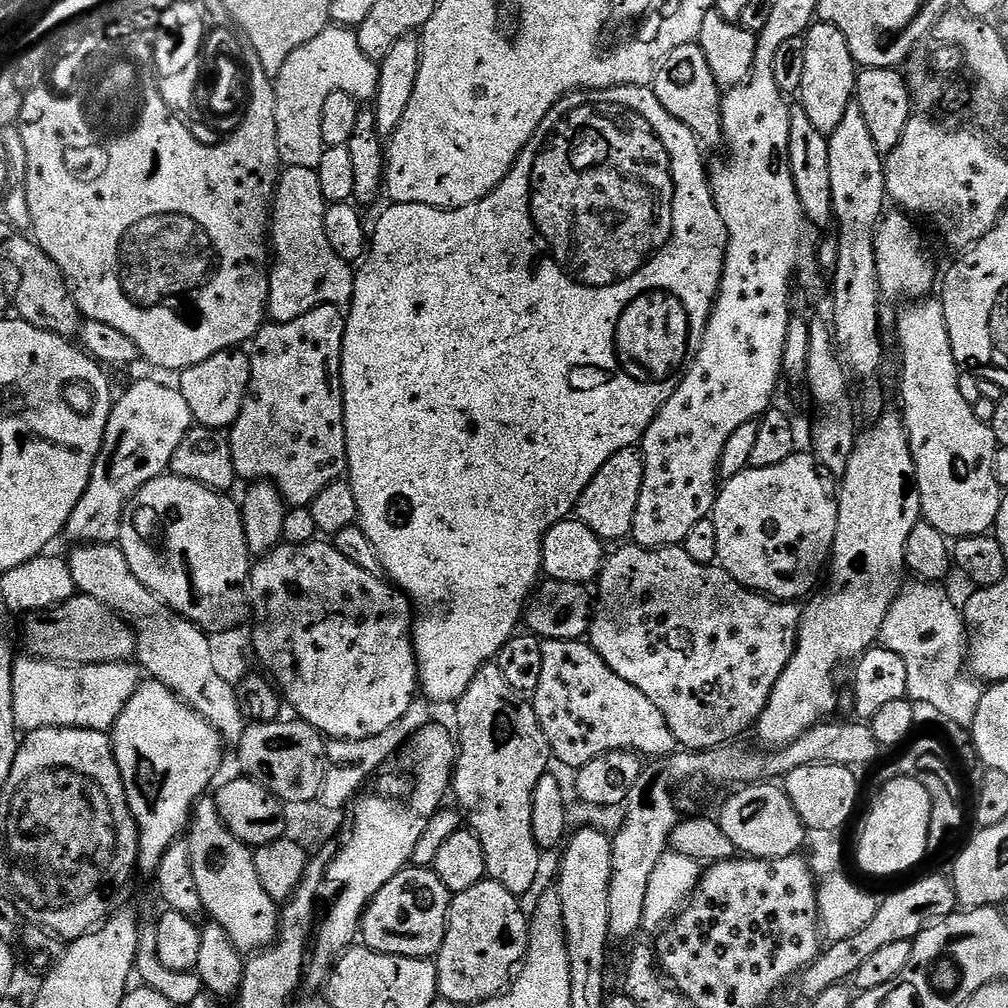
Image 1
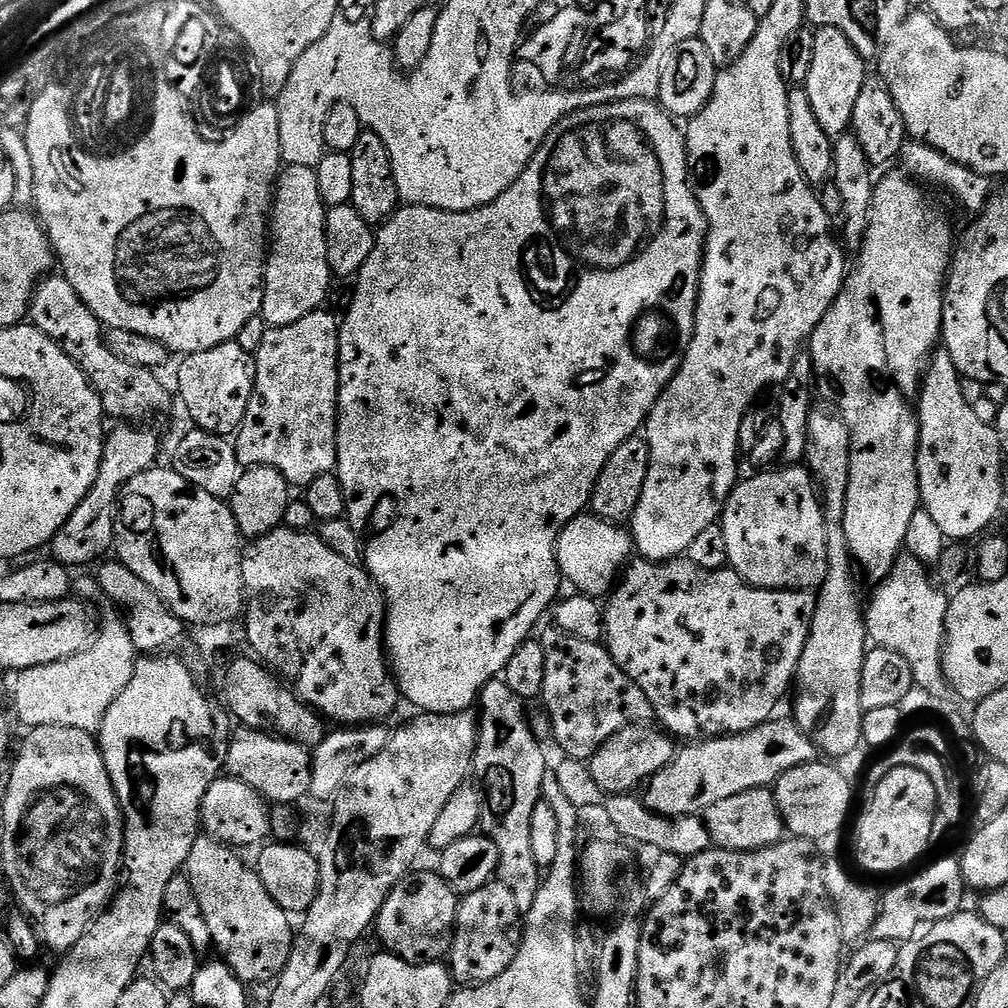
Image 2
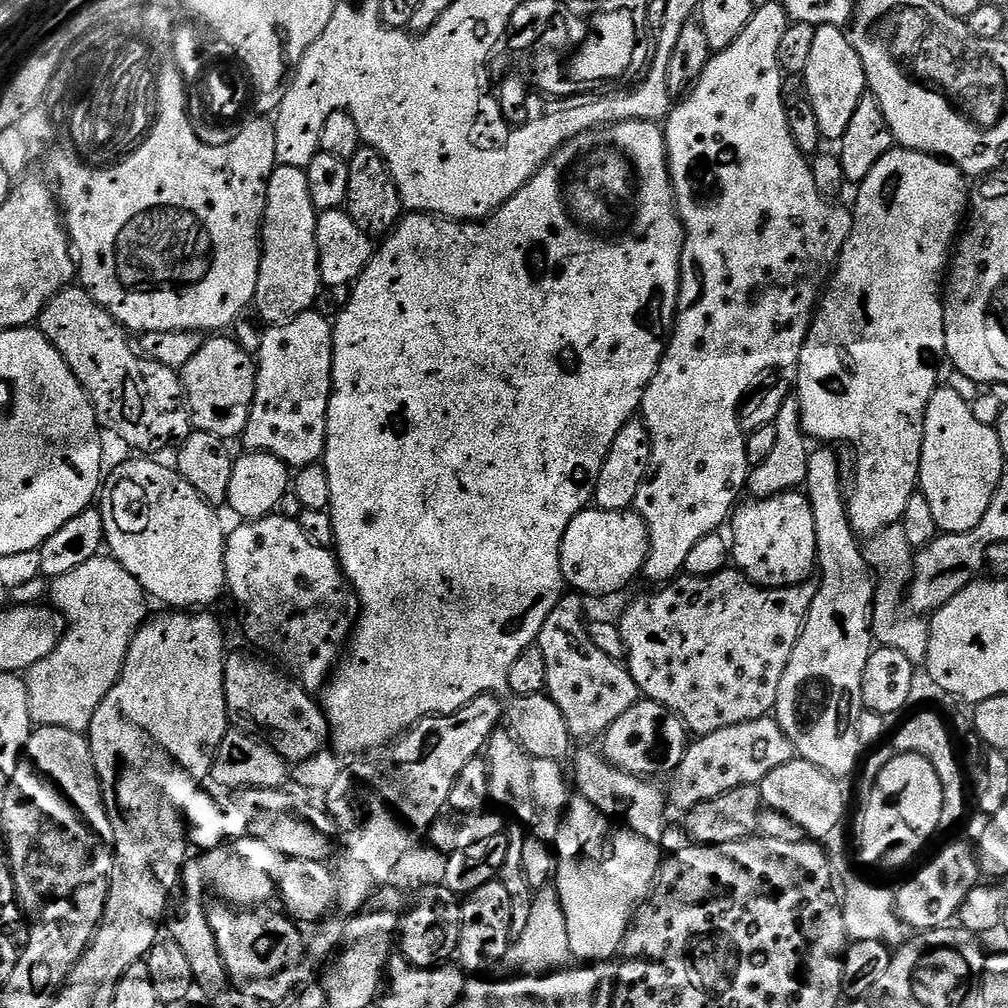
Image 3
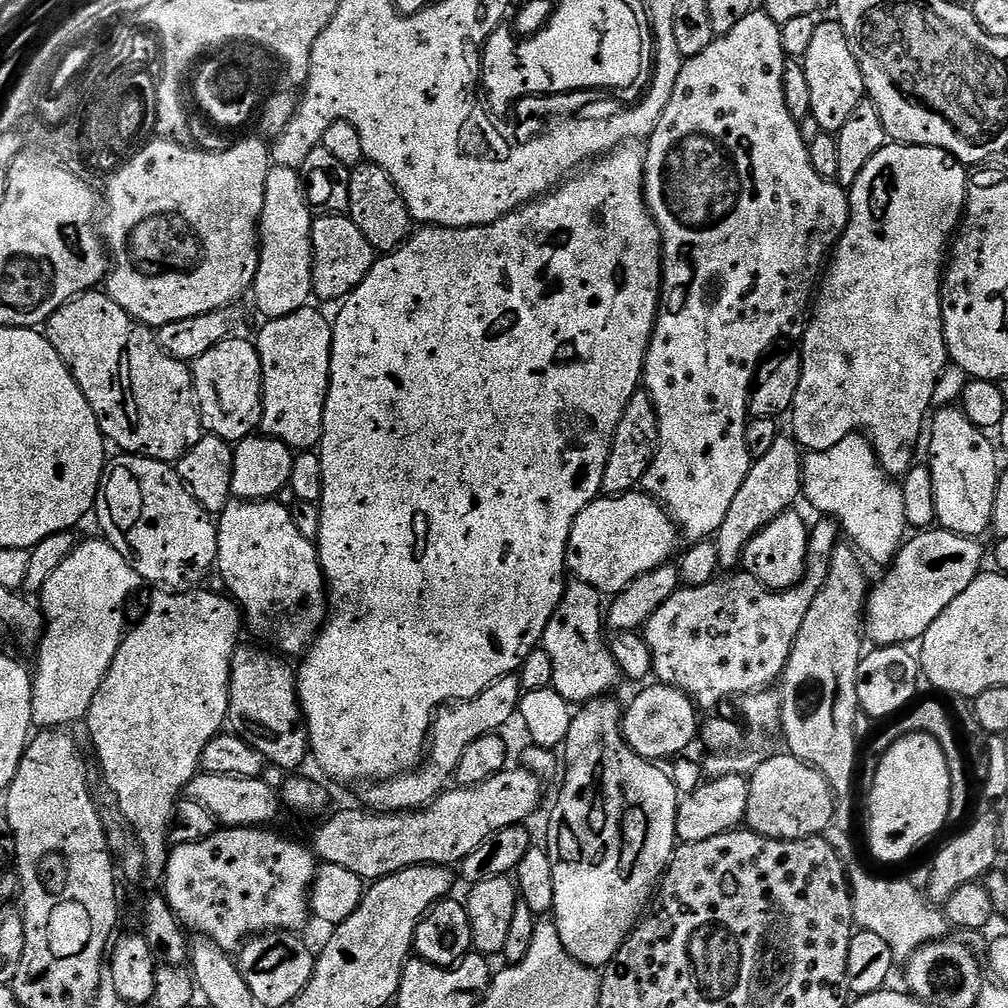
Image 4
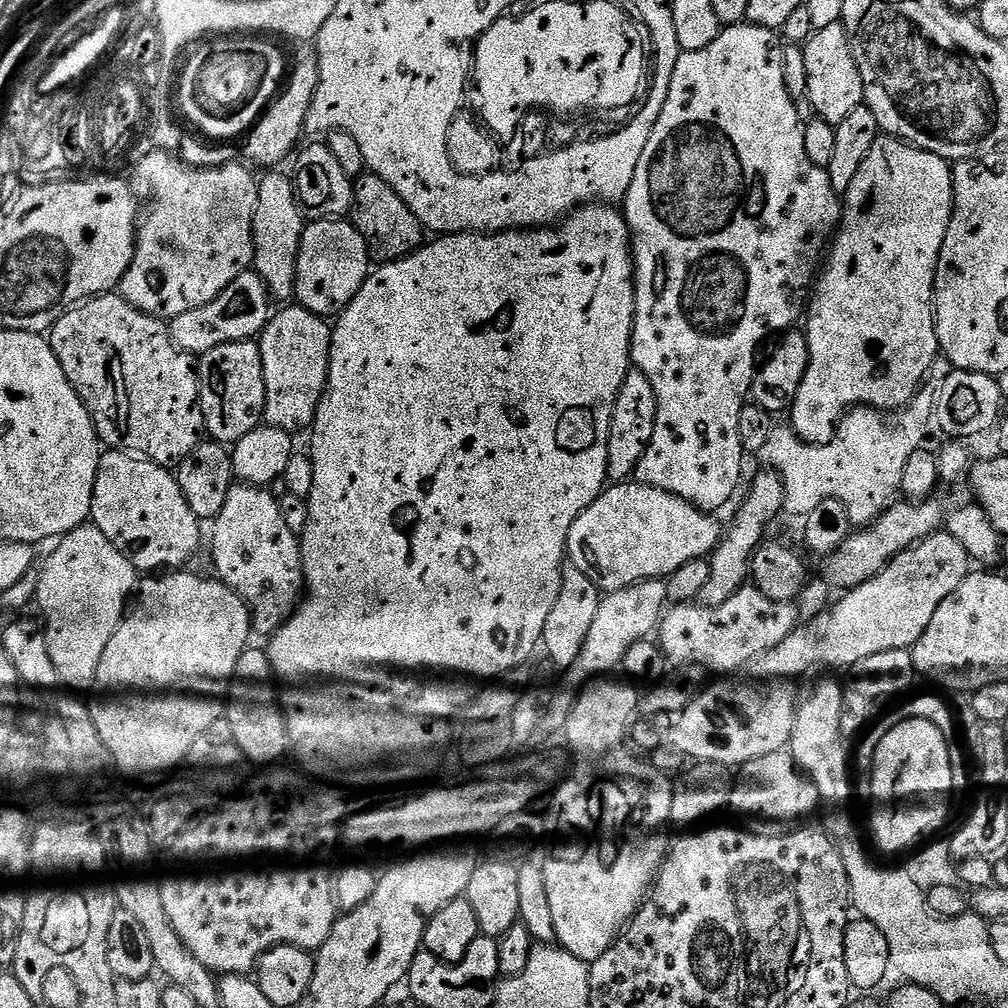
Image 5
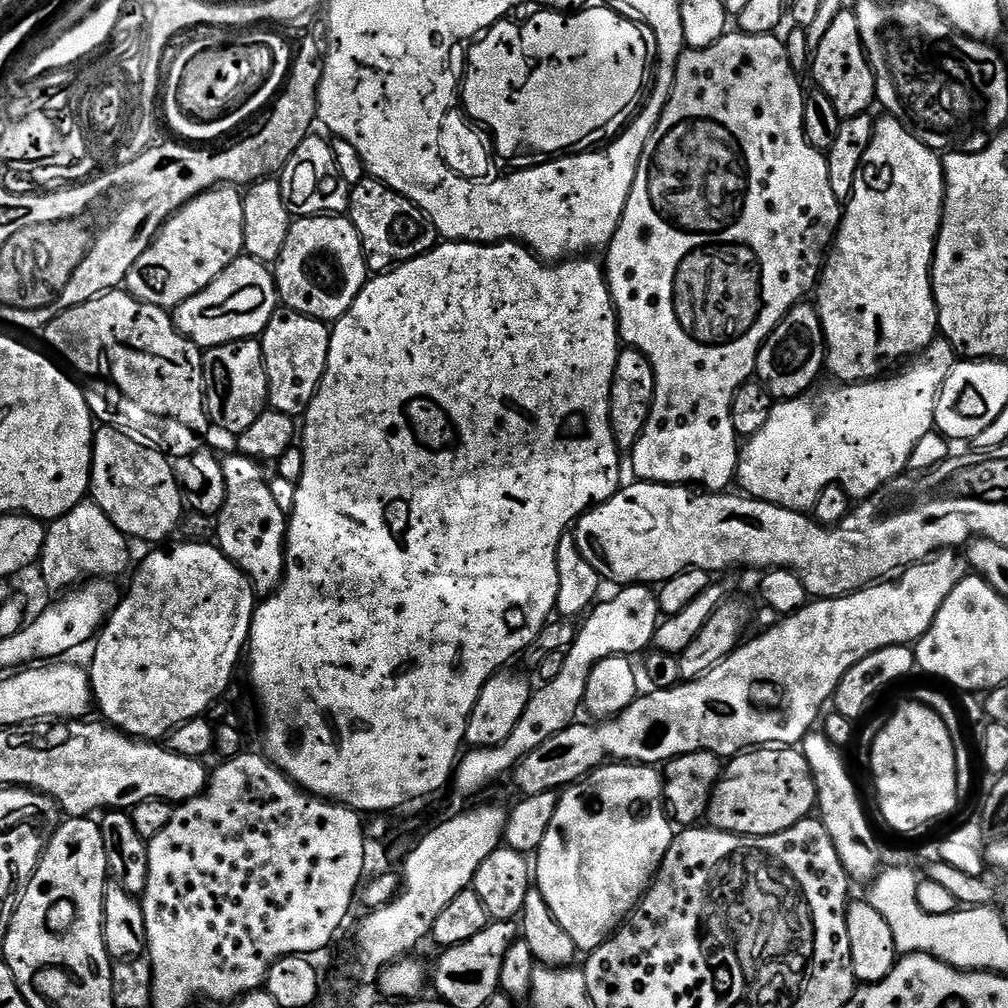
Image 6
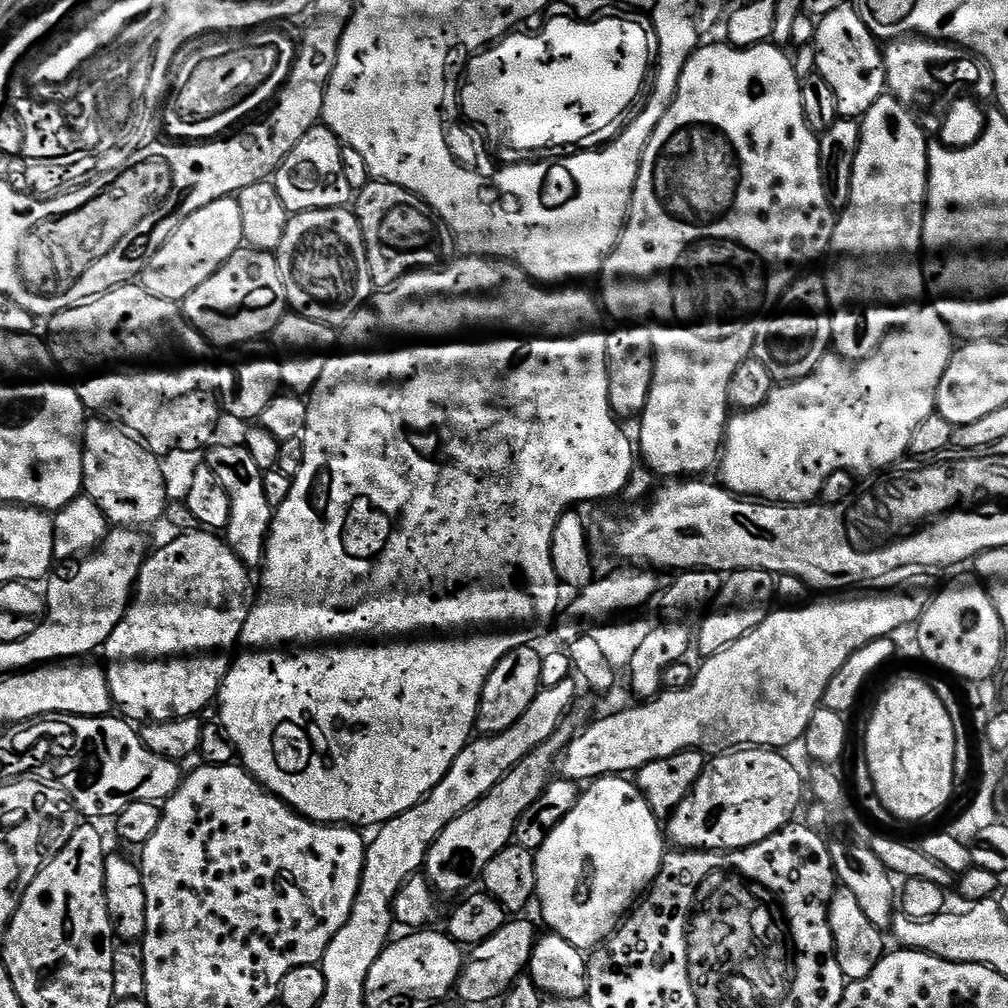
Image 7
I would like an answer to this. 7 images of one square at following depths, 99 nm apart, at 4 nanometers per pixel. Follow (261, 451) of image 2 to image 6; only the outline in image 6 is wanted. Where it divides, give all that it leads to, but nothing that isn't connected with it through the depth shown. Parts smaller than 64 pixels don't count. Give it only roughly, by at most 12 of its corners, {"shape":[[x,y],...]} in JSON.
{"shape":[[285,307],[259,341],[275,411],[303,417],[320,389],[325,321]]}

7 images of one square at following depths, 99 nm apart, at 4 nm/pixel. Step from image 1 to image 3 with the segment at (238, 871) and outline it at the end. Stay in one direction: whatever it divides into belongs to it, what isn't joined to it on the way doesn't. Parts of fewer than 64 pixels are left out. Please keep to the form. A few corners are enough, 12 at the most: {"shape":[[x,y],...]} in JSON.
{"shape":[[268,906],[208,908],[228,970],[264,1004],[306,960],[301,925]]}

